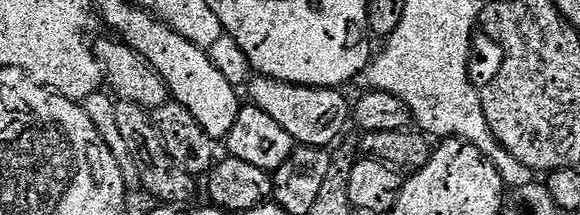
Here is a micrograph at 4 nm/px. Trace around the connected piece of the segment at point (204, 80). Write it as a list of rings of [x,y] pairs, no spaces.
[[[160,21],[156,27],[156,47],[140,47],[140,57],[164,80],[169,96],[193,115],[211,140],[219,141],[233,134],[240,115],[238,91],[214,67],[207,50],[191,44]]]

